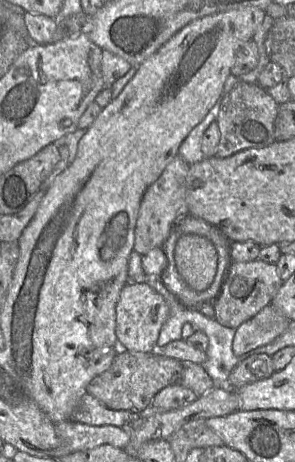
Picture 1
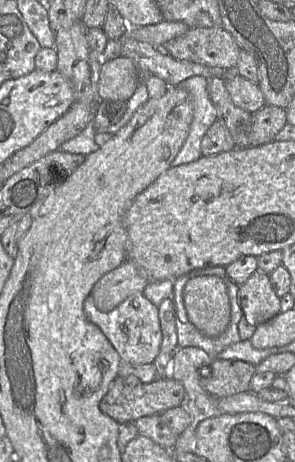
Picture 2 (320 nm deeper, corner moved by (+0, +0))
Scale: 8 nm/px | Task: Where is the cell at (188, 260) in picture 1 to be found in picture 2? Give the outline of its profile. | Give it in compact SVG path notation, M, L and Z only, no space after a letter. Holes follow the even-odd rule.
M215 275L190 278L183 290L189 322L208 337L221 335L230 322L230 301L224 281Z

